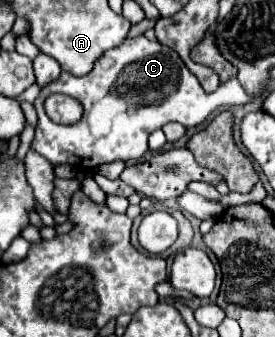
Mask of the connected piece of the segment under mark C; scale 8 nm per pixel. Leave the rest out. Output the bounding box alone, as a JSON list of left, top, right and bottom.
[31,36,257,170]

